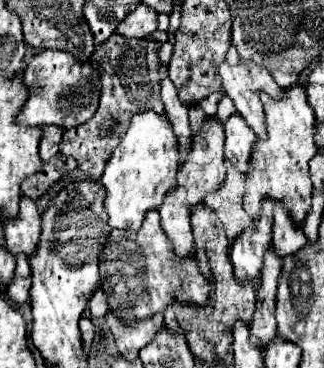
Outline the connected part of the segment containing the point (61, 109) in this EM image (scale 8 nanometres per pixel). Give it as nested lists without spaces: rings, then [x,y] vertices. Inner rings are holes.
[[[43,50],[35,54],[23,72],[23,80],[29,86],[29,98],[17,116],[17,124],[25,126],[43,126],[43,138],[39,144],[39,156],[47,162],[51,156],[59,152],[59,144],[63,138],[63,128],[77,128],[85,124],[99,106],[101,96],[101,74],[93,68],[93,62],[79,62],[71,52],[61,50]],[[57,126],[61,128],[57,128]]]

